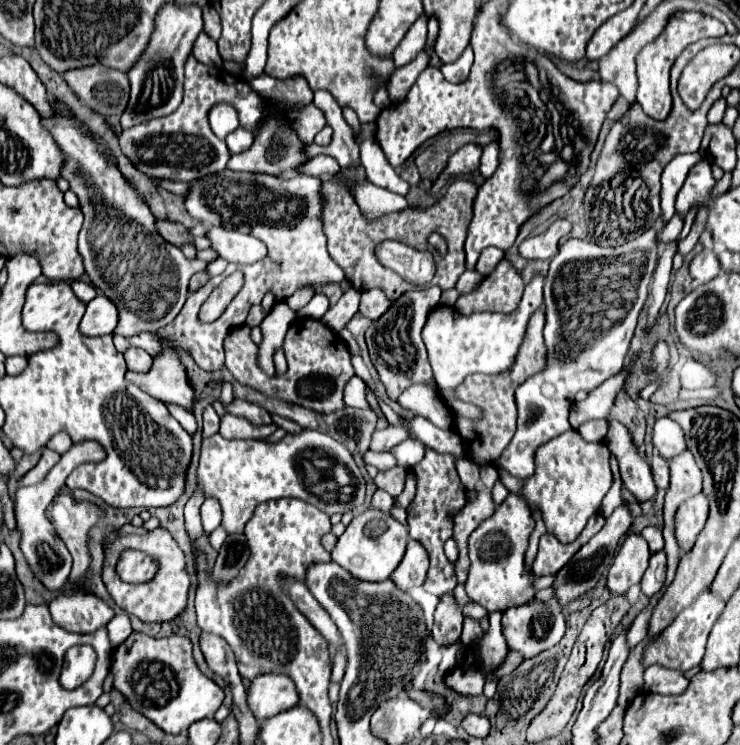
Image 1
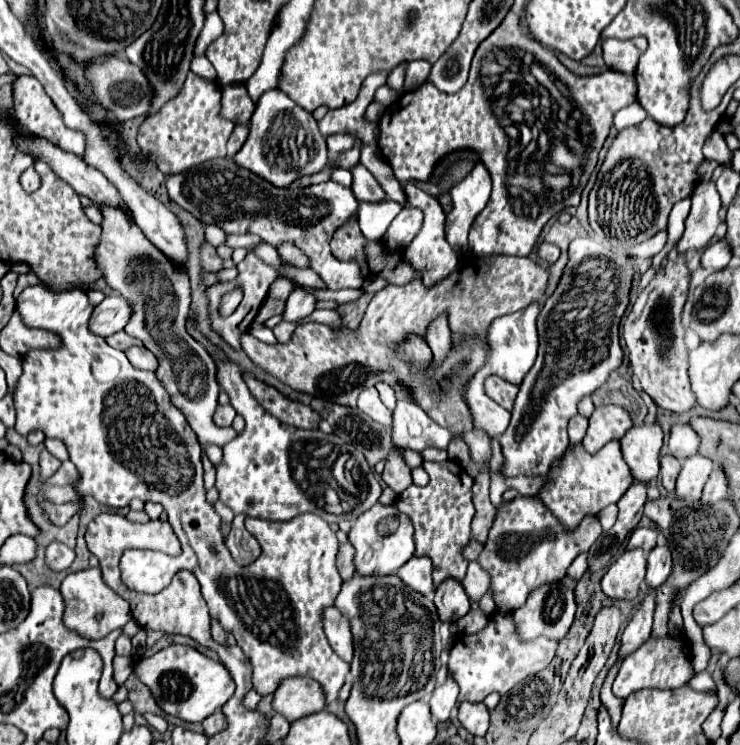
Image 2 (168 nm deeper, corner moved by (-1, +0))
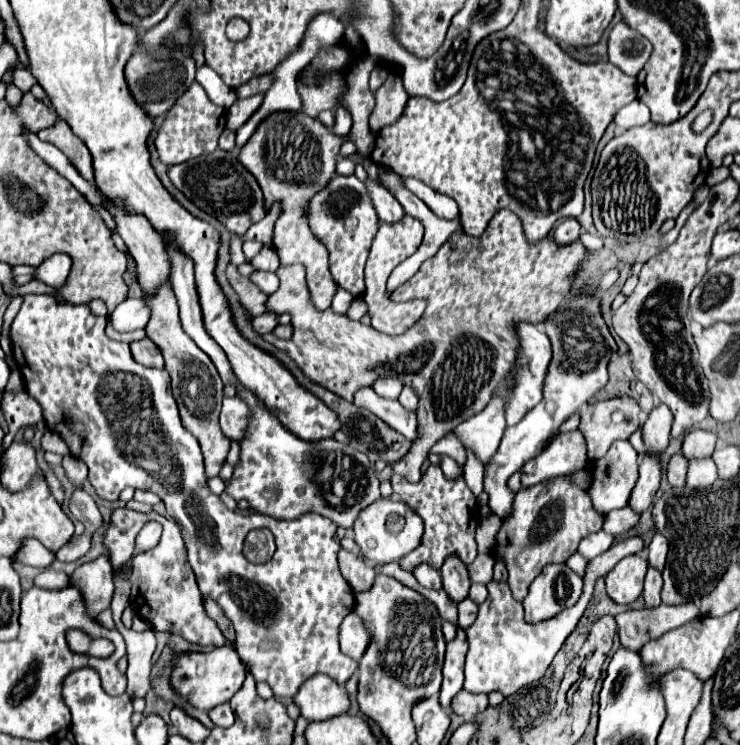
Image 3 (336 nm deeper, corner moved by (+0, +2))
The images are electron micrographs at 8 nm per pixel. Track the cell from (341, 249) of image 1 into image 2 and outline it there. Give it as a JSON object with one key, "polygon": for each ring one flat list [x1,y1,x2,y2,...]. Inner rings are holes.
{"polygon":[[351,216,343,226,339,226,331,238,331,252,337,260,355,260,359,266,361,266,361,276,365,280,375,280,375,278,383,278,387,280,389,284,395,284,395,286,403,286,403,284,409,284,411,280,415,278,421,279,421,272,418,272,409,266,409,260,405,258,405,252,401,248,395,248,395,250,389,250,383,240,367,240,361,230,359,230,359,224,357,224,357,216]]}

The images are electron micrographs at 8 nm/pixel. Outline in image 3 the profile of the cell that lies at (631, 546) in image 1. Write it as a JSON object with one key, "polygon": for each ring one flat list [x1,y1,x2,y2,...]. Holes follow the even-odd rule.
{"polygon":[[642,554,620,560,618,566,614,566,614,570,606,576,608,596,616,604,632,604,642,594,646,566,648,562]]}

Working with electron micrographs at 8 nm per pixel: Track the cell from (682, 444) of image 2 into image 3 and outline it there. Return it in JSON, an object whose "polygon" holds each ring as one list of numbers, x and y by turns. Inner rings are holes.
{"polygon":[[690,430,684,436,684,444,682,444,682,454,688,460,694,458,708,458,712,456,716,446,716,434,706,432,706,430]]}

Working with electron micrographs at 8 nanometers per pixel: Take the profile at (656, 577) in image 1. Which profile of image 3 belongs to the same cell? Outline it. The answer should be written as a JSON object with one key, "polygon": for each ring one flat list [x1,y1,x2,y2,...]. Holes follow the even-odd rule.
{"polygon":[[656,532,648,546,648,562,656,566,656,570,662,570,666,562,666,554,668,554,668,540,660,532]]}

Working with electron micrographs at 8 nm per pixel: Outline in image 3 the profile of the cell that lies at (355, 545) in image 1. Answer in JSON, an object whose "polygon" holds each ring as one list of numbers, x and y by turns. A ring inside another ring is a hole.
{"polygon":[[380,498,372,506,360,512,360,518,354,522,354,540,360,546,360,552,366,560,374,564,388,564,398,562,402,556,410,554,414,548,420,546,420,538,424,534,422,518,402,500,394,498]]}

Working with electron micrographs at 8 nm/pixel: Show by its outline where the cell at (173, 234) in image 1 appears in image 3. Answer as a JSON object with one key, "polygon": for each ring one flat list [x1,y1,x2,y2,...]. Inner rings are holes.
{"polygon":[[234,264,228,266,226,274,228,274,228,280,230,280,232,288,236,290,236,294,238,294,240,300,242,300,242,304,248,308,248,312,250,312,252,316,260,316,260,314,270,312,270,310,266,308,268,294,264,294,264,292,262,292,256,284,252,284,248,278,242,278,242,276,238,274,238,270,236,270]]}

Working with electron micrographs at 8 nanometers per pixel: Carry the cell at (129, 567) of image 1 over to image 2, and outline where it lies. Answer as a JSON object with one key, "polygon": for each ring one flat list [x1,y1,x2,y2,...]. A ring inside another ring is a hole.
{"polygon":[[37,284,37,286,27,286,19,298,17,298,17,312,21,314,21,320,25,326,29,328,45,328,45,330,51,330,51,332,57,332,63,340,63,346,57,348,57,350,33,350,33,352,27,352,25,358,23,358,23,374,21,378,17,380,15,384,15,390,13,390,13,402,15,402,15,410,17,410,17,422,15,422,15,430,21,434,21,436,27,436,29,432,33,430,41,430,47,438,61,438,69,450,69,460,77,466,79,470,79,480,75,484,75,492,79,496,93,496,97,502,105,504,105,506,111,506,111,508,125,508,129,506,129,502,133,498,139,498,143,502,159,502,167,516,169,516,169,522,183,546,183,554,173,558,171,561,164,561,164,554,158,551,152,550,140,550,133,549,125,550,123,556,121,556,121,564,119,564,119,570,121,570,121,580,127,584,127,588,135,590,135,592,149,592,149,594,155,594,155,592,161,592,169,582,171,582,171,576,173,572,177,570,189,570,195,574,195,578,199,580,201,584,201,594,209,606,209,614,211,618,215,618,227,632,231,632,237,640,237,646,243,650,243,654,251,660,251,666,253,666,253,690,259,692,259,694,271,694,275,692,279,680,283,680,285,676,307,676,307,678,313,678,321,684,323,692,325,692,325,704,329,704,331,700,337,698,337,692,339,688,343,686,345,682,345,676,349,672,349,664,343,662,335,652,333,648,329,646,325,634,323,634,323,624,321,624,321,612,325,606,333,606,333,600,337,596,337,590,341,588,341,576,335,568,335,556,337,556,337,548,339,548,339,540,335,536,335,532,329,528,329,524,317,516,317,514,311,514,311,512,305,512,301,516,295,516,291,520,285,520,285,522,271,522,259,518,247,517,245,519,246,529,256,537,258,540,262,552,261,556,248,566,237,566,231,558,229,558,229,550,223,542,223,536,221,536,221,530,219,530,219,524,221,524,221,518,217,516,215,508,211,504,207,504,205,500,205,490,203,490,203,468,201,468,201,448,199,448,199,440,193,432,193,428,187,424,185,416,171,404,169,400,169,394,165,392,165,388,157,382,155,378,155,372,145,372,145,370,137,370,131,366,131,362,127,360,125,352,121,350,115,350,111,348,103,338,95,336,89,332,87,328,87,322,89,322,89,316,91,316,91,310,93,306,89,304,87,300,87,294,85,290,81,288,71,288,71,290,63,290,63,292,53,292,51,288,47,288,45,284]]}

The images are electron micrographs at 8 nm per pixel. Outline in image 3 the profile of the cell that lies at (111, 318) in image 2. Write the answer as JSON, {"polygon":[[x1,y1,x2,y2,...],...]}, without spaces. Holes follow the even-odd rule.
{"polygon":[[128,298,120,306,116,306,116,310,110,314,110,318,118,332,138,330,138,328,144,328,150,320,150,306,144,300]]}

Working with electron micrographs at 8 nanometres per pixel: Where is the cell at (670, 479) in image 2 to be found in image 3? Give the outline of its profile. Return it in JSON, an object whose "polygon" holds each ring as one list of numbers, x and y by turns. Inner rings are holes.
{"polygon":[[674,454,668,462,668,482,674,488,684,488,686,484,686,472,688,472,688,460,682,454]]}

